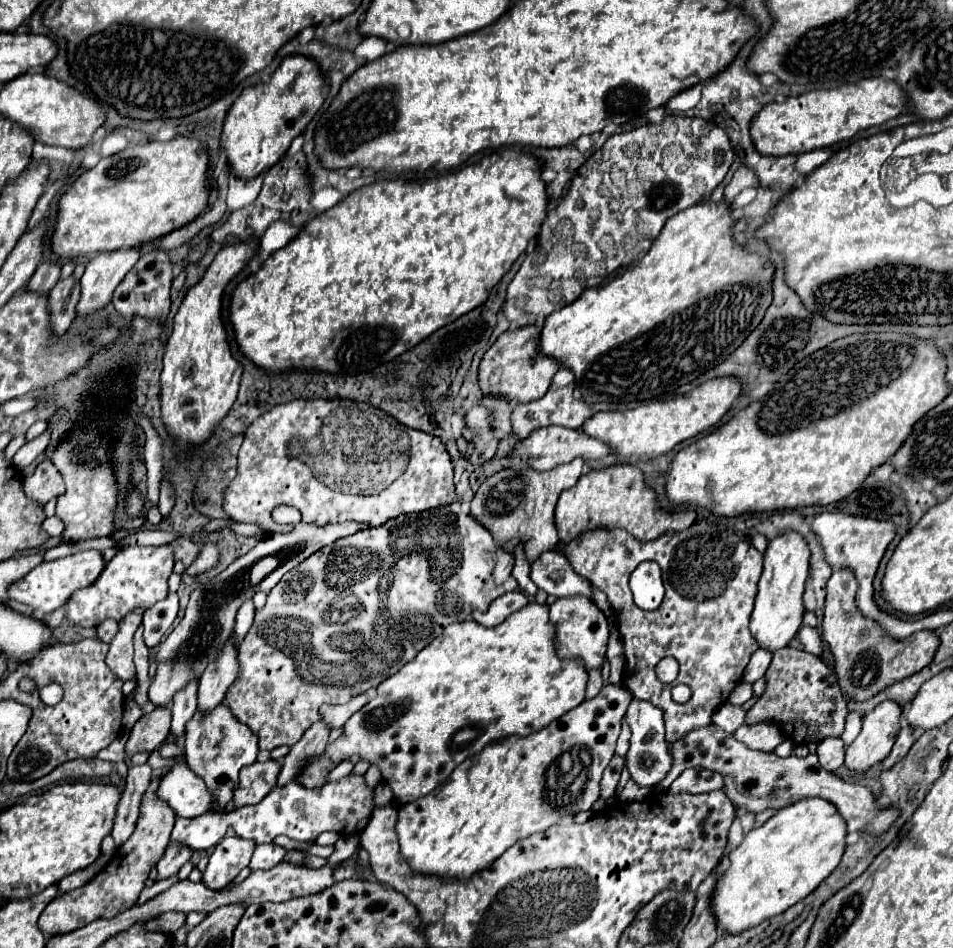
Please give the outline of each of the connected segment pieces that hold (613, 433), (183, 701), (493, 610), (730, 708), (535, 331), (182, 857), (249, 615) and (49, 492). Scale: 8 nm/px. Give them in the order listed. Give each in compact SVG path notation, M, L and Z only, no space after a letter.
M735 377L711 379L695 387L693 391L673 397L669 401L653 399L641 403L637 409L627 411L601 411L583 425L583 433L611 445L611 453L629 461L631 457L645 457L647 461L669 453L677 443L691 439L709 427L713 427L741 395L741 383Z
M193 681L191 685L187 685L185 689L181 689L173 697L173 707L171 707L171 711L173 711L171 733L175 733L175 743L177 745L183 745L185 725L195 715L195 709L197 709L197 683Z
M513 591L513 593L505 593L501 597L497 597L491 605L487 613L481 611L473 611L473 619L477 623L481 623L483 627L495 627L499 623L503 623L511 613L519 611L521 607L525 607L529 603L529 599L521 593L521 591Z
M723 703L721 709L715 711L713 723L723 727L725 733L735 733L737 727L743 725L743 719L745 719L745 711L741 707L731 705L731 703Z
M541 323L511 329L503 333L483 355L479 365L479 387L485 395L497 395L515 403L531 403L549 389L551 377L557 373L559 363L551 357L541 355L537 349Z
M169 845L165 855L161 857L161 861L157 863L157 881L161 879L169 879L173 875L179 873L179 869L191 859L191 849L187 849L185 845Z
M245 601L241 605L241 609L237 611L237 623L235 623L235 631L233 631L233 641L235 641L235 647L241 645L241 641L245 639L245 635L249 633L251 625L253 625L253 615L255 615L255 607L253 607L253 601Z
M43 459L31 475L25 475L22 486L27 497L37 503L47 503L49 499L55 499L59 493L63 493L61 473L49 459Z

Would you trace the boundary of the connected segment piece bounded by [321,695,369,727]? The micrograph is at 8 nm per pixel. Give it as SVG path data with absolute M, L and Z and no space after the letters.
M359 695L359 697L353 697L345 705L323 705L321 721L327 721L327 725L331 727L343 727L343 723L351 717L351 713L359 711L367 701L369 701L367 695Z

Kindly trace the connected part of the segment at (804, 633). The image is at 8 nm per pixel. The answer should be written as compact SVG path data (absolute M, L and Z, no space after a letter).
M803 625L797 635L799 635L805 651L809 651L809 653L813 653L813 655L817 655L817 657L821 655L821 639L819 639L819 633L817 633L815 627Z

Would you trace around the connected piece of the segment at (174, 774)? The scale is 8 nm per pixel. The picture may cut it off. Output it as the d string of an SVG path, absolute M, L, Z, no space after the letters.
M185 755L173 757L173 765L159 781L157 797L167 801L179 817L199 817L209 811L221 813L219 807L215 807L203 779L189 769Z

